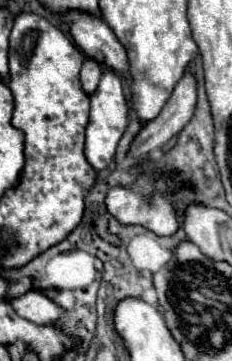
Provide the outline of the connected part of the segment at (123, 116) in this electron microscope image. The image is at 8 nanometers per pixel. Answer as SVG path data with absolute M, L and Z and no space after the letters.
M106 71L98 83L98 89L90 95L90 123L86 127L86 159L96 171L106 169L116 153L118 141L128 125L128 105L124 97L121 78L114 71Z

